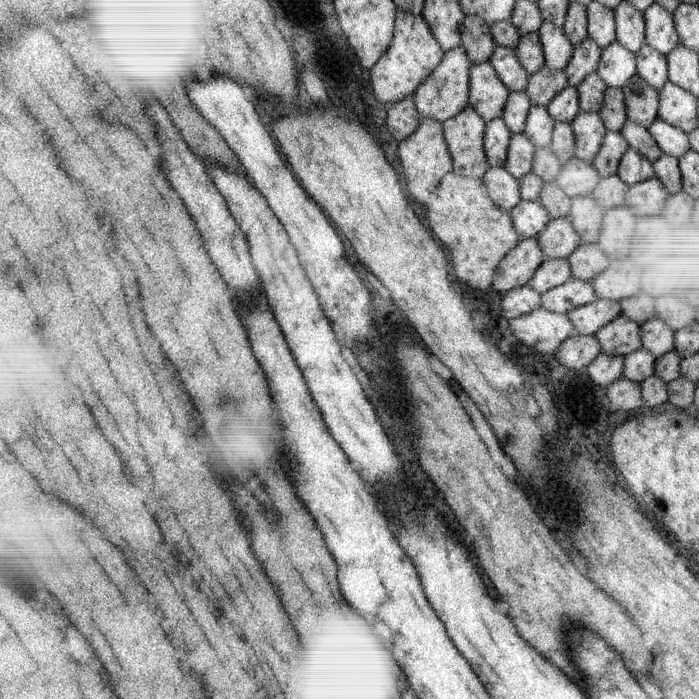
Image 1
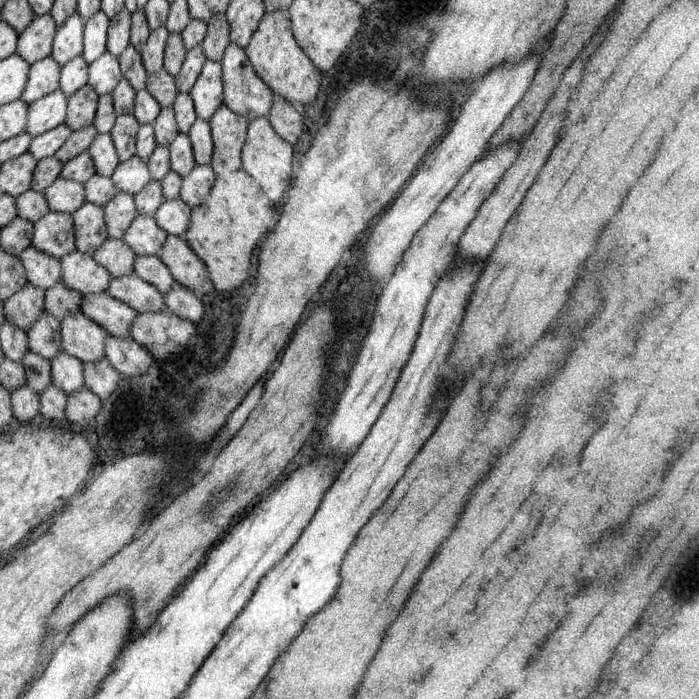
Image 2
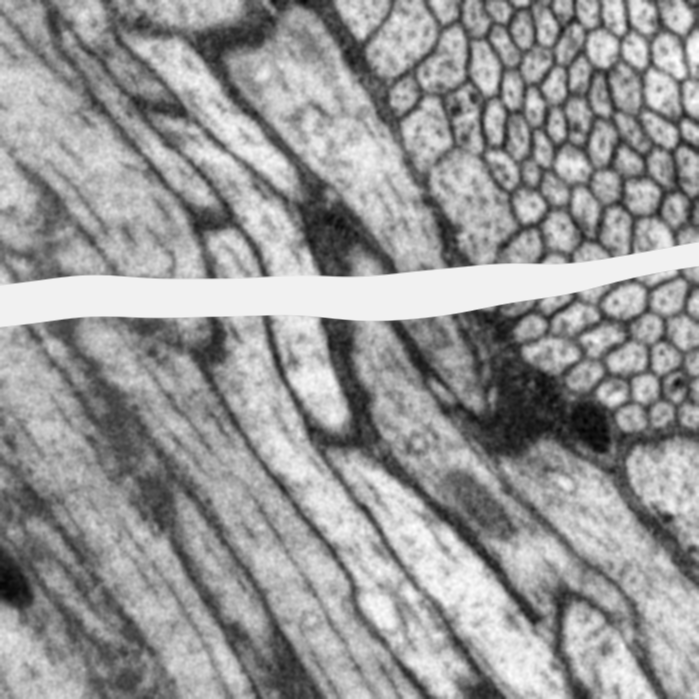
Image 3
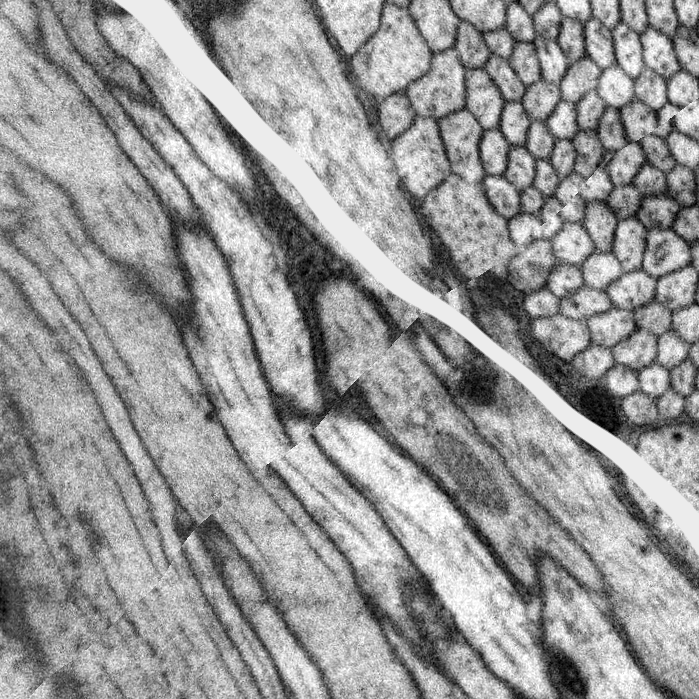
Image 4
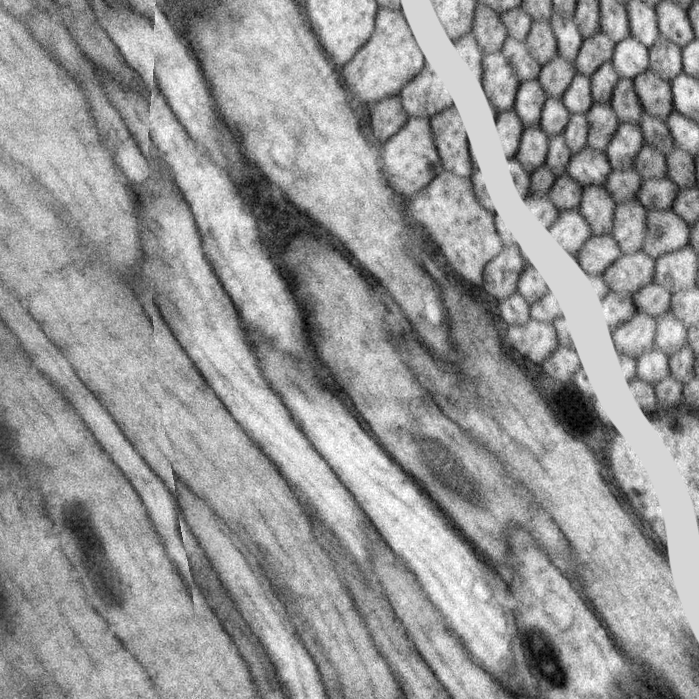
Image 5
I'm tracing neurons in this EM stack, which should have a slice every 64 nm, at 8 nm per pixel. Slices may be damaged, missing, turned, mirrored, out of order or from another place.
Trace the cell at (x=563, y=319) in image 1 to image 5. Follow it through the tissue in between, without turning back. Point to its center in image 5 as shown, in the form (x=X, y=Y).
(x=539, y=341)

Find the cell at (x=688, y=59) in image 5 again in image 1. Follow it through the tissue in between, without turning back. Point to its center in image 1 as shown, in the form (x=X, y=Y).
(x=685, y=67)

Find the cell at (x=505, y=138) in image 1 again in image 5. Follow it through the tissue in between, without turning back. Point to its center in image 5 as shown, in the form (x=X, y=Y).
(x=509, y=131)

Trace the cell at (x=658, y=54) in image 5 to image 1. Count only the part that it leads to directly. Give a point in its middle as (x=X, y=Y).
(x=652, y=66)

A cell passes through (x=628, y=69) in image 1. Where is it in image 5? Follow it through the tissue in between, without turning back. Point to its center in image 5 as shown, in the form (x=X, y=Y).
(x=631, y=59)

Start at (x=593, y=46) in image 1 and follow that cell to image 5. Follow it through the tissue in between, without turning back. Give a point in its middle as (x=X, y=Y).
(x=598, y=50)

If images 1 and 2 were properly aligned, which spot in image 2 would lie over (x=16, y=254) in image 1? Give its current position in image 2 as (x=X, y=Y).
(x=685, y=249)

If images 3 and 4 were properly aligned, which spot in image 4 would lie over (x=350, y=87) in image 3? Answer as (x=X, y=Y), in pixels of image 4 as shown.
(x=343, y=98)

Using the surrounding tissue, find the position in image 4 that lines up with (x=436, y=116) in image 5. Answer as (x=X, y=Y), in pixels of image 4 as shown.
(x=444, y=120)

